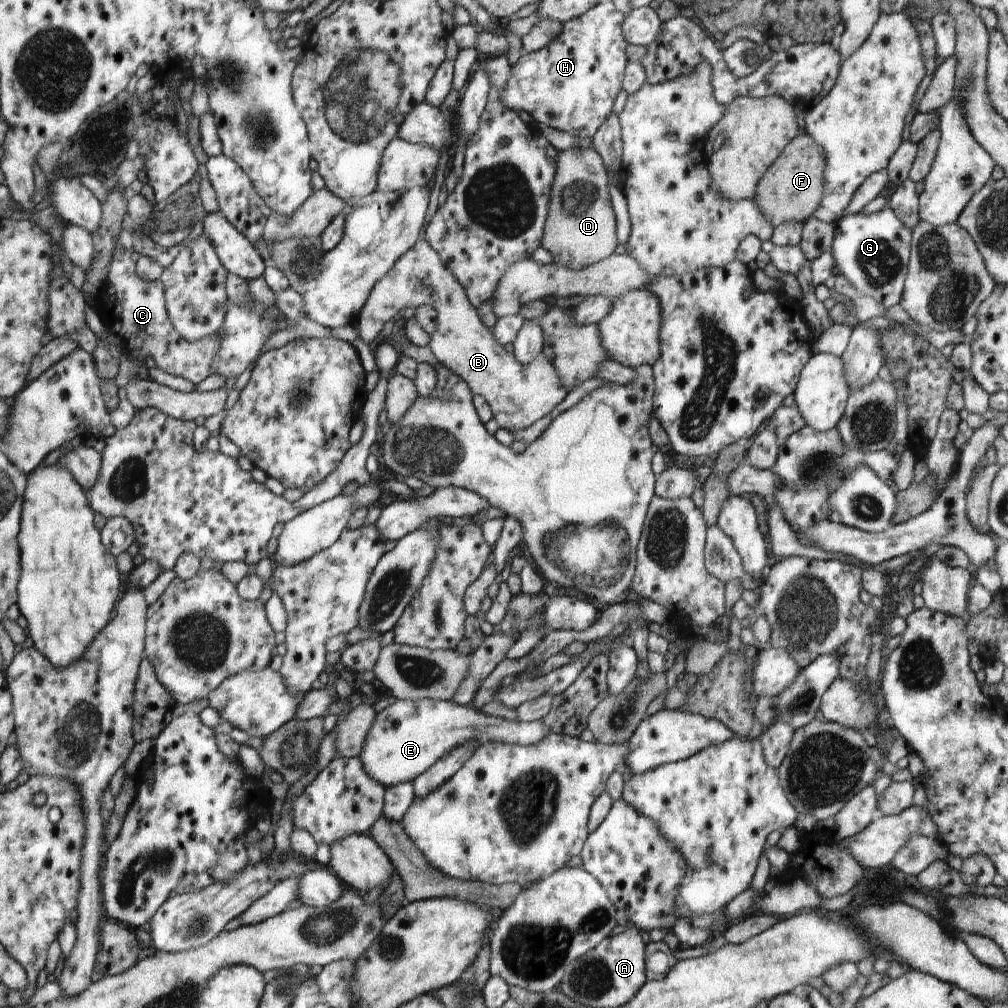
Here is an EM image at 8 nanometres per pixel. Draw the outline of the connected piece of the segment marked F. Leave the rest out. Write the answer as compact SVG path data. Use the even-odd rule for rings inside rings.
M810 134L798 136L798 140L794 140L786 152L782 152L782 160L770 168L770 176L762 180L762 188L758 188L758 200L754 201L762 208L772 228L776 229L779 224L789 221L804 222L817 210L825 194L825 164L825 153Z

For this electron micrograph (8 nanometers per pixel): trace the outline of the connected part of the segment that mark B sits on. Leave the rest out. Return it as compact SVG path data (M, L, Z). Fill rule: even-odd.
M424 234L422 240L418 239L417 244L406 251L401 256L402 260L398 259L398 268L394 268L394 272L388 272L378 280L374 286L362 312L358 318L358 324L354 326L358 336L368 345L374 346L378 338L378 334L383 328L383 325L395 317L402 308L418 308L419 306L431 306L437 312L436 330L431 334L429 342L430 350L434 353L437 360L442 365L450 369L450 372L455 372L459 377L466 381L466 384L472 389L474 395L482 395L486 402L493 408L494 420L498 424L498 428L504 428L514 432L532 426L536 420L540 420L546 414L550 414L564 398L566 398L569 389L561 383L558 377L557 370L551 360L542 352L537 354L532 362L523 365L517 360L517 357L508 354L502 344L496 340L493 332L490 332L478 318L473 304L468 300L462 285L458 282L450 270L445 267L441 261L439 254L436 254L432 247L428 244Z

